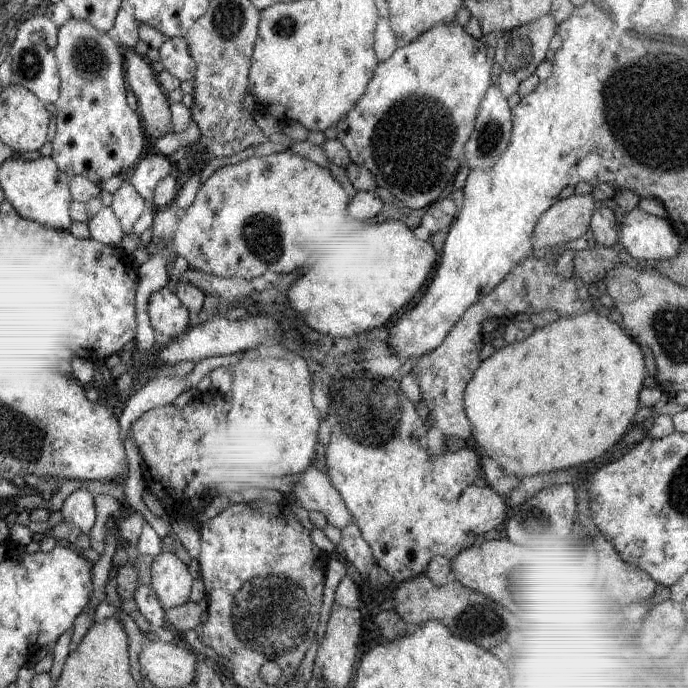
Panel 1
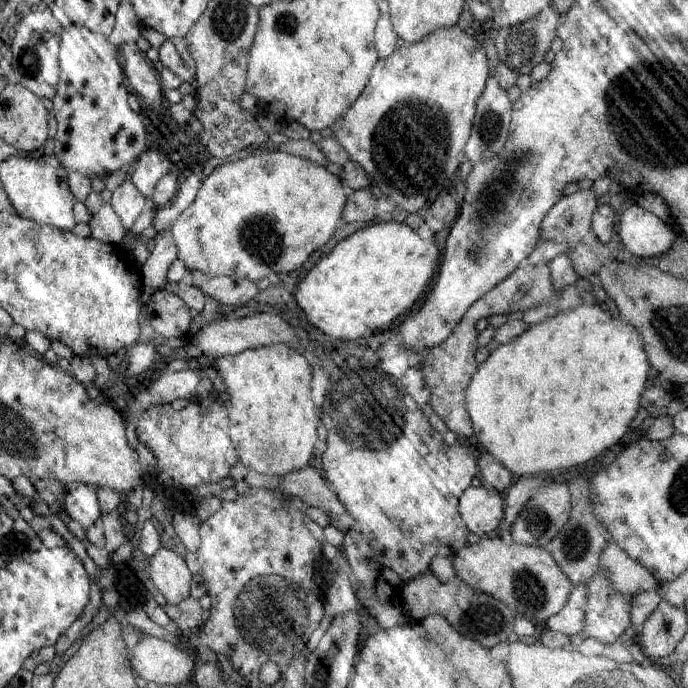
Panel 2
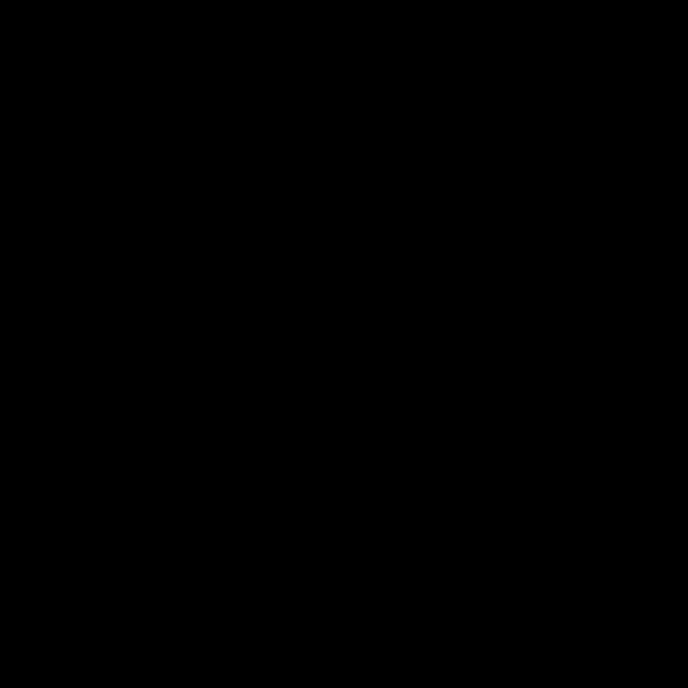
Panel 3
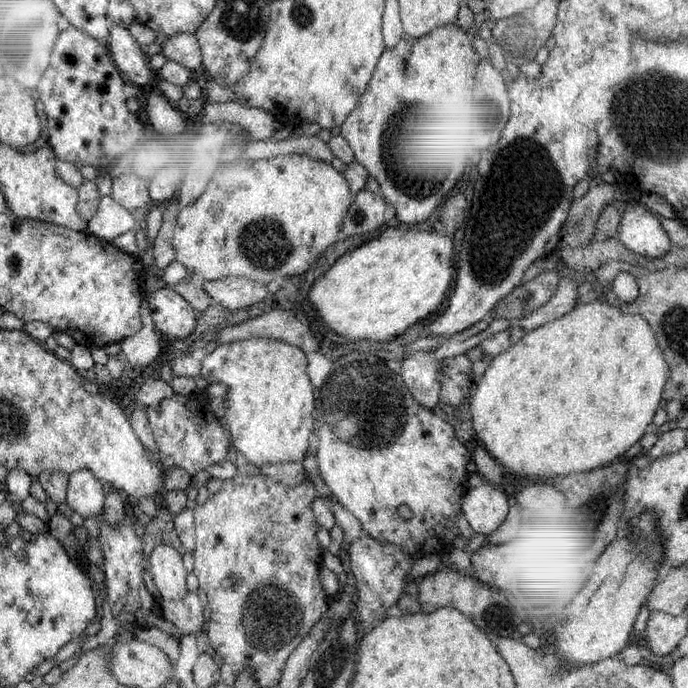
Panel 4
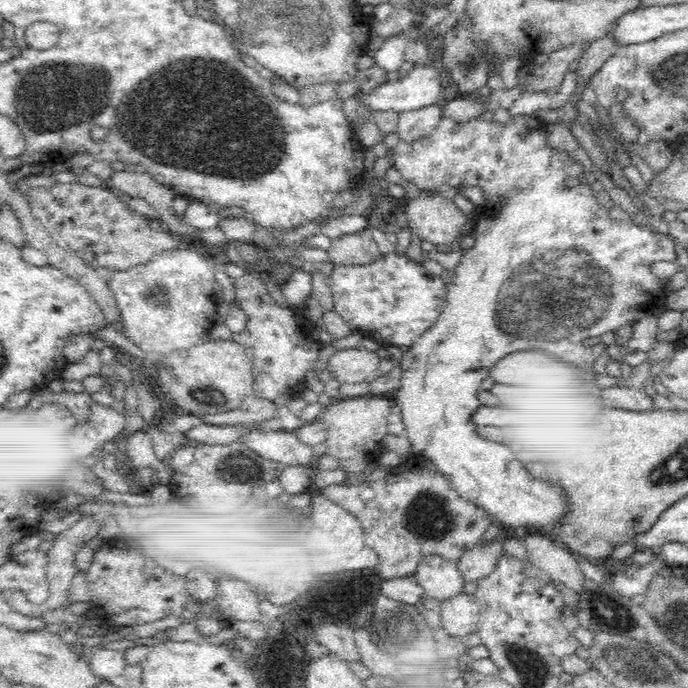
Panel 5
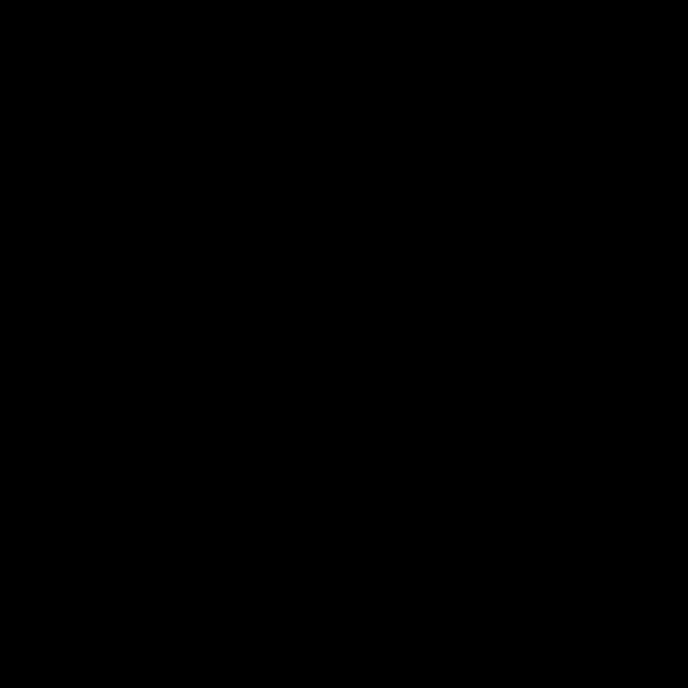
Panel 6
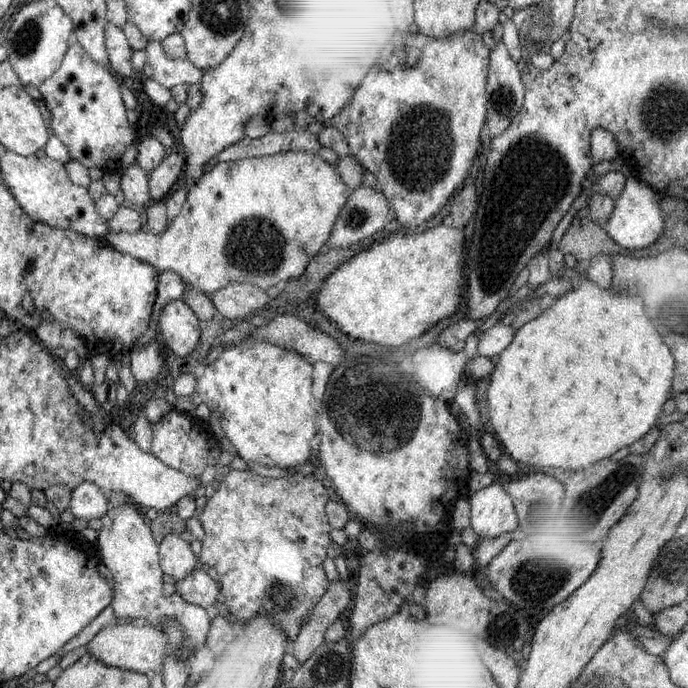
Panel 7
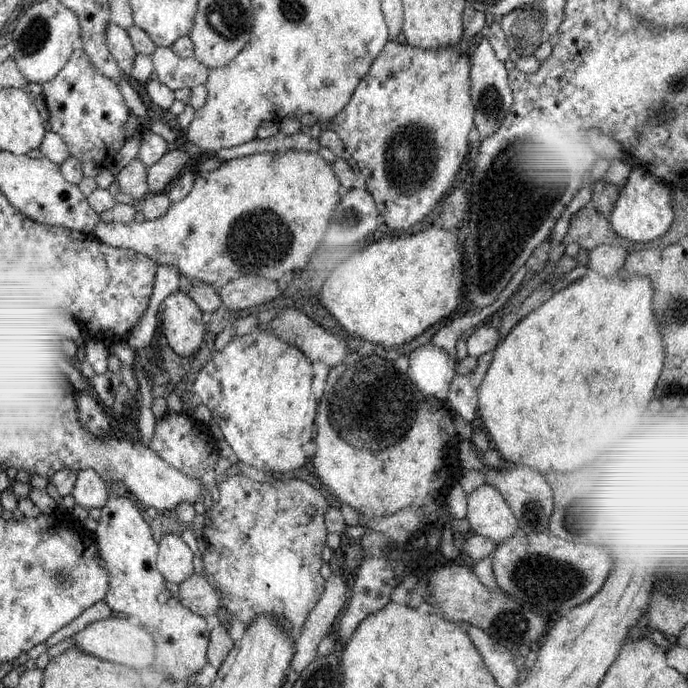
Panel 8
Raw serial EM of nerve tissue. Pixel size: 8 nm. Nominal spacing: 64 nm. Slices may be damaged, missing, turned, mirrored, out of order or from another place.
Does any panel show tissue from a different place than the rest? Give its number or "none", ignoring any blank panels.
5

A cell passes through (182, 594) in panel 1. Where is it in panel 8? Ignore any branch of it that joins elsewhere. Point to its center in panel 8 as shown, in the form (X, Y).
(177, 563)

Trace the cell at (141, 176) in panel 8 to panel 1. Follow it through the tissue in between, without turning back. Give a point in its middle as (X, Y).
(127, 204)

